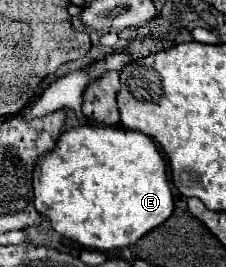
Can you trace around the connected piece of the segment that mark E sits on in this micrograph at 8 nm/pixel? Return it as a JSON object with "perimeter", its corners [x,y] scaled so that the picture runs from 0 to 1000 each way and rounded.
{"perimeter":[[[341,472],[279,494],[243,554],[190,577],[146,644],[155,779],[208,801],[235,861],[305,899],[350,906],[412,936],[500,936],[597,914],[633,876],[721,839],[765,794],[765,727],[739,682],[730,599],[712,592],[686,532],[633,494],[491,472]]]}

